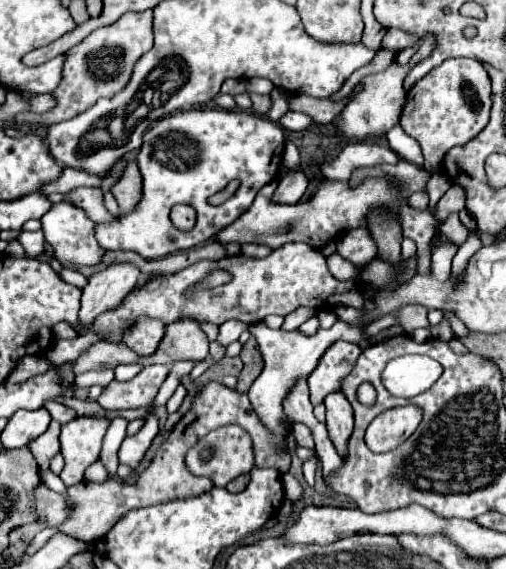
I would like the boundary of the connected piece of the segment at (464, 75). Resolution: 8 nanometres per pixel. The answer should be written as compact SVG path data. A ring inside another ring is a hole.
M446 59L408 91L400 125L420 143L426 159L424 167L430 173L436 173L438 163L448 149L464 145L486 127L490 119L490 107L490 79L484 65L476 59Z

